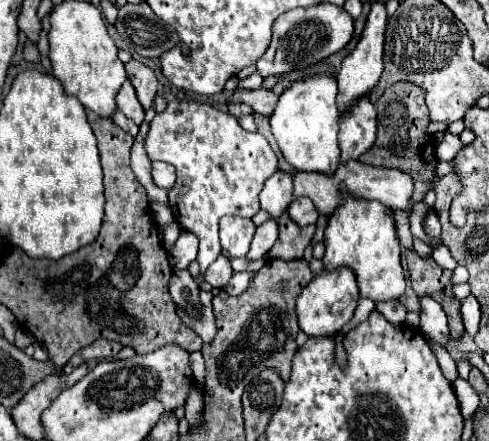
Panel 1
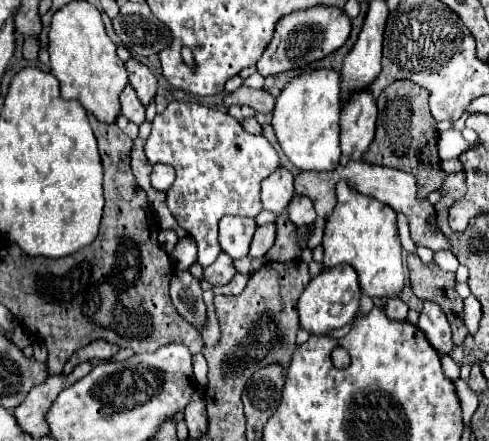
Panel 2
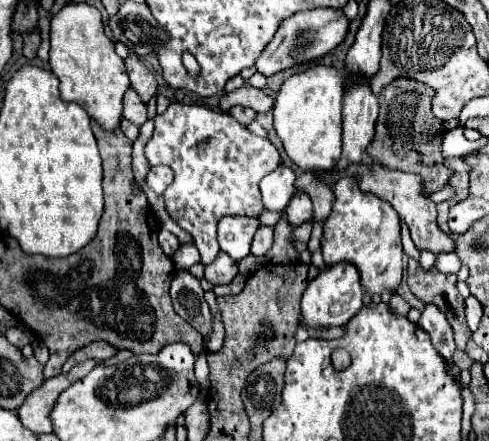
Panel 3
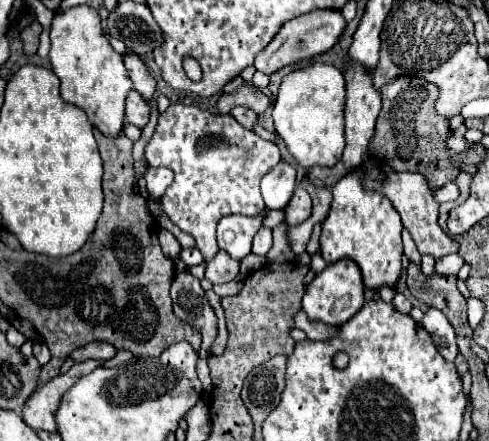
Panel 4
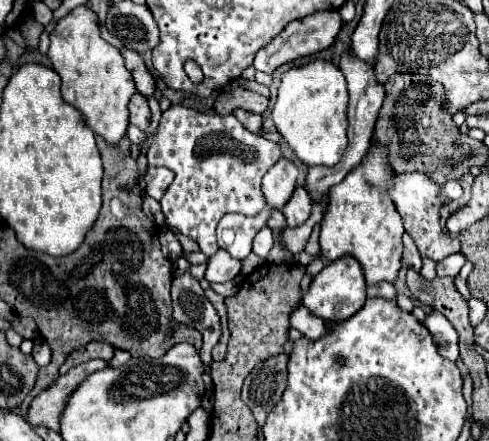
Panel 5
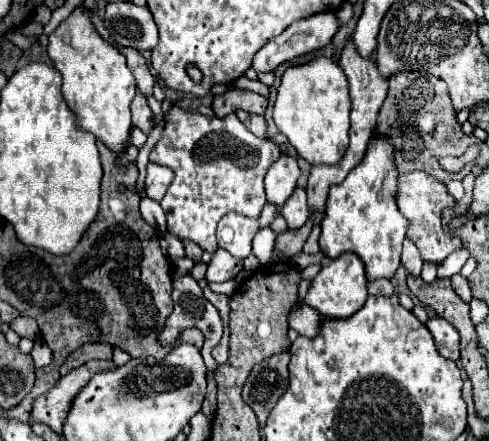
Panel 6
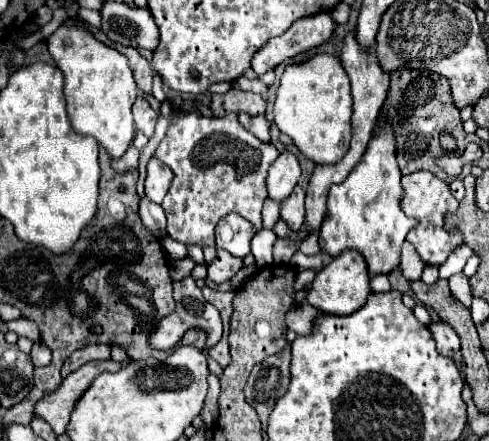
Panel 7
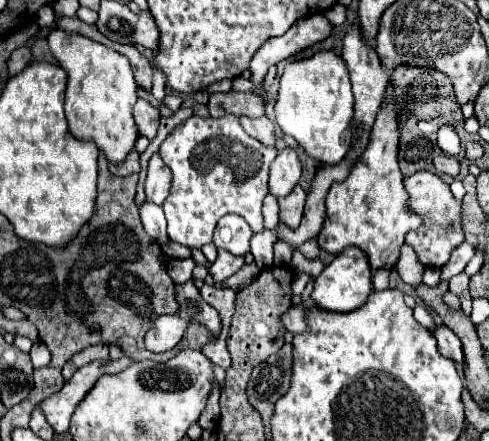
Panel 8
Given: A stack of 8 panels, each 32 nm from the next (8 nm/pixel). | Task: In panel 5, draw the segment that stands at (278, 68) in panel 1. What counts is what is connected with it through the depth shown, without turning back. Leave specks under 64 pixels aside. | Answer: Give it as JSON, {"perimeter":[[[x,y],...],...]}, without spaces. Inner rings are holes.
{"perimeter":[[[336,10],[316,12],[314,16],[304,16],[300,20],[294,20],[268,46],[258,50],[258,54],[254,58],[254,68],[260,70],[260,72],[266,72],[266,74],[272,74],[282,64],[288,64],[288,62],[292,62],[296,58],[302,58],[302,56],[316,54],[316,52],[328,48],[334,42],[336,34],[340,32],[340,26],[342,26],[342,18]]]}

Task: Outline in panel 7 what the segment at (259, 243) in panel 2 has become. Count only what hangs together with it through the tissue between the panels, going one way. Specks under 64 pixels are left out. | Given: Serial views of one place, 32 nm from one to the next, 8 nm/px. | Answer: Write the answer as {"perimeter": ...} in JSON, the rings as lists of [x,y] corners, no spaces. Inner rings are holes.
{"perimeter":[[[260,230],[254,234],[252,238],[252,254],[256,258],[258,268],[264,268],[268,264],[272,264],[272,246],[276,242],[276,234],[274,230]]]}

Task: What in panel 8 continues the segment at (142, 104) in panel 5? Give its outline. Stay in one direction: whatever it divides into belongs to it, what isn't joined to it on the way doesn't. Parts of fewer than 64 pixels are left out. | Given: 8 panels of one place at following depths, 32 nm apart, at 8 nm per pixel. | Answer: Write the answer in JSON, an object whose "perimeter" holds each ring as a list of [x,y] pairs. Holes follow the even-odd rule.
{"perimeter":[[[146,100],[136,102],[134,120],[136,120],[142,136],[146,136],[148,140],[154,140],[156,138],[158,124],[160,124],[160,110],[158,108],[154,108],[152,104],[148,104]]]}

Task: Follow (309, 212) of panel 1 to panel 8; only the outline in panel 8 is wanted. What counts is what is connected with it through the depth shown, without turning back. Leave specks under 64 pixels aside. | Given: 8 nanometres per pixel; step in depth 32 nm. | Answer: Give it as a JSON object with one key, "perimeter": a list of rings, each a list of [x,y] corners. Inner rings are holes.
{"perimeter":[[[294,186],[294,190],[288,196],[284,196],[284,198],[278,200],[280,222],[294,230],[300,224],[304,202],[306,202],[306,192],[302,190],[302,186]]]}

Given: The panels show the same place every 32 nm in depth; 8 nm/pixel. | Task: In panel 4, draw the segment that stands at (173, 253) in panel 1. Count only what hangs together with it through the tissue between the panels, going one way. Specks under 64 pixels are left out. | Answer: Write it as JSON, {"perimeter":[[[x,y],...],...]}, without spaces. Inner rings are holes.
{"perimeter":[[[194,248],[194,250],[182,250],[178,258],[180,258],[180,260],[184,260],[184,264],[186,264],[186,266],[194,266],[194,264],[204,262],[202,252],[200,252],[200,250],[196,250],[196,248]]]}

